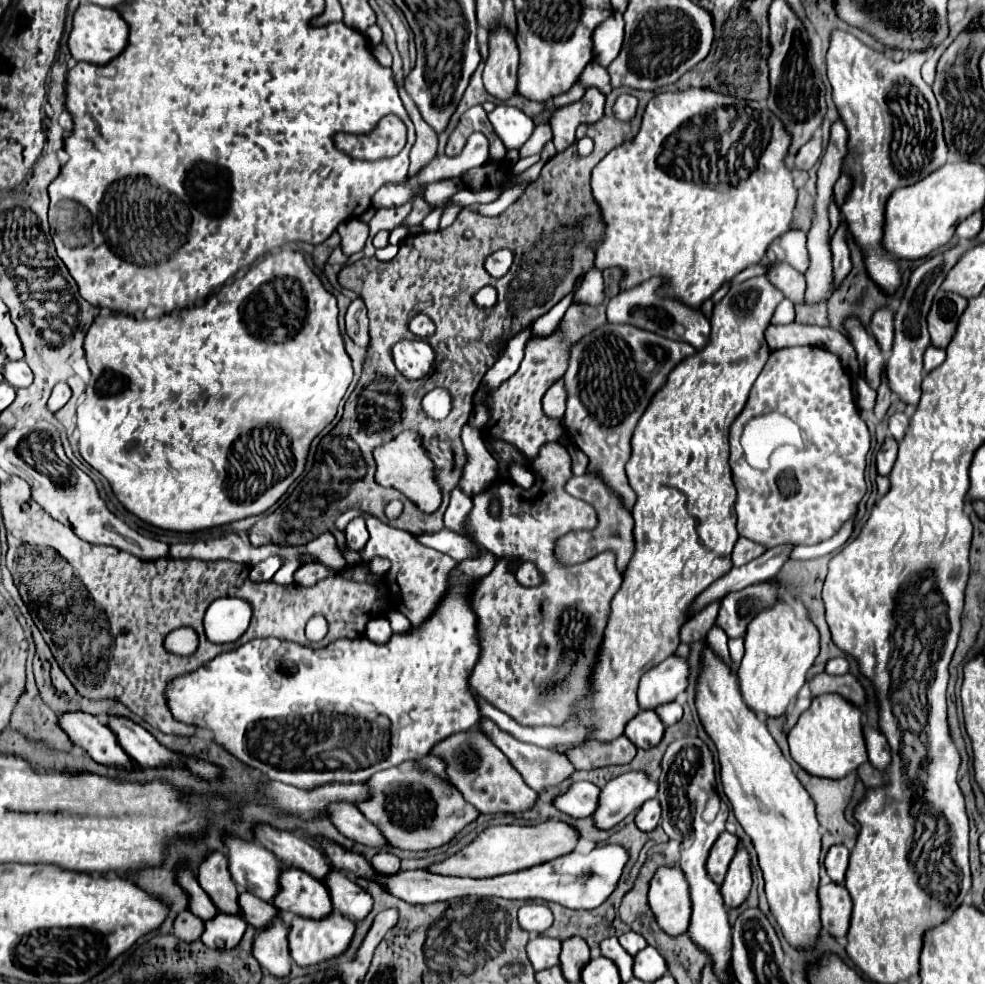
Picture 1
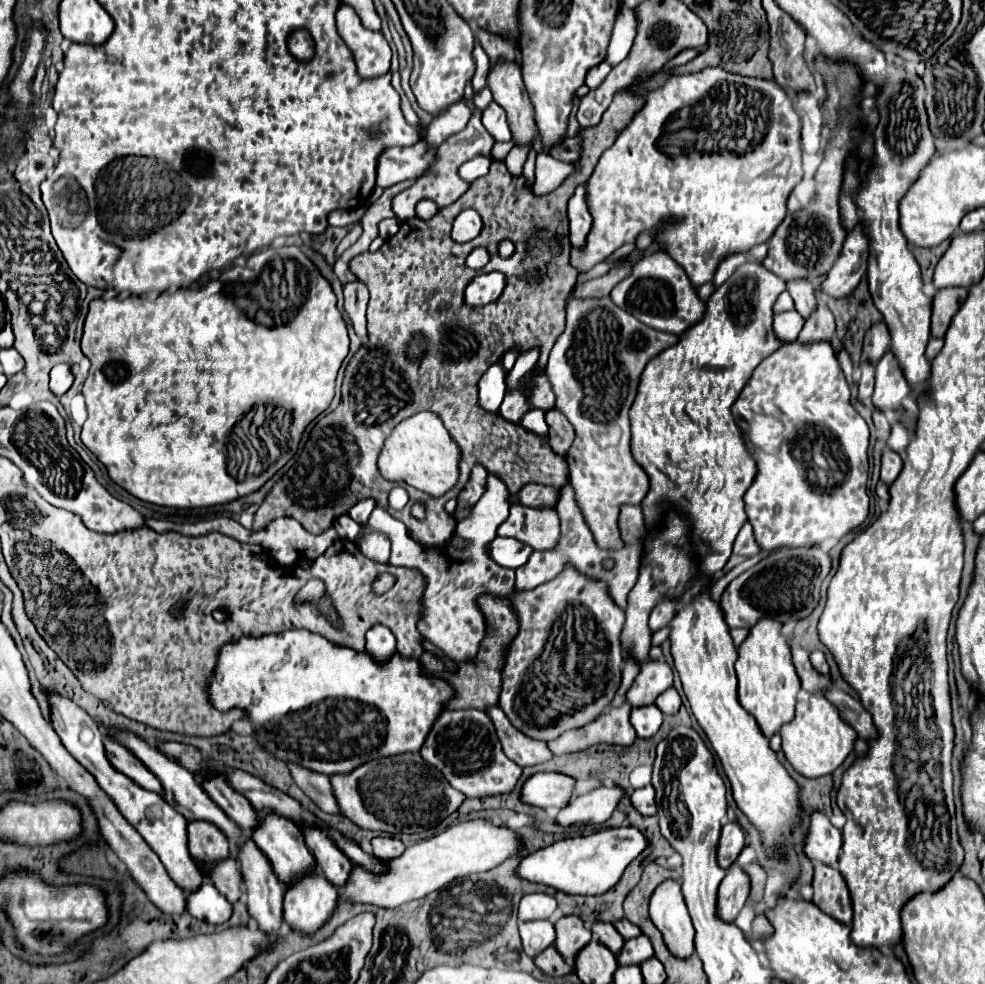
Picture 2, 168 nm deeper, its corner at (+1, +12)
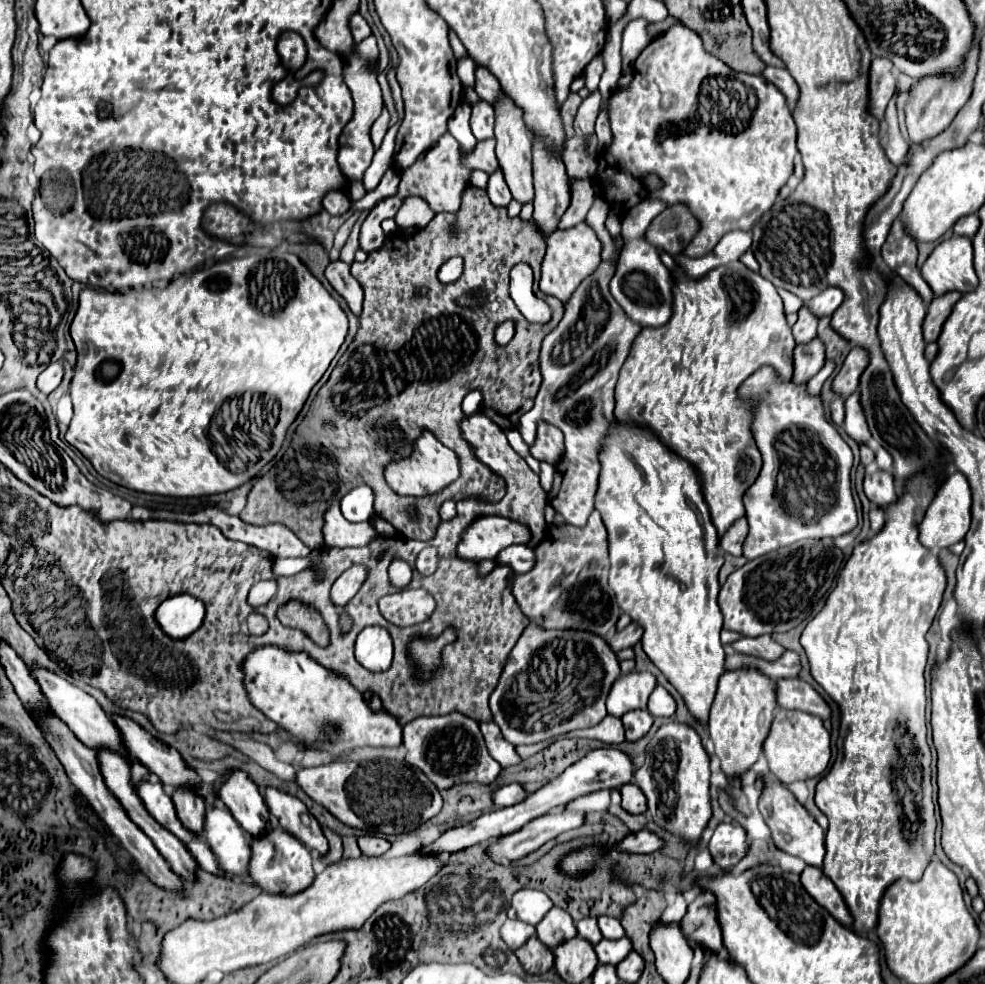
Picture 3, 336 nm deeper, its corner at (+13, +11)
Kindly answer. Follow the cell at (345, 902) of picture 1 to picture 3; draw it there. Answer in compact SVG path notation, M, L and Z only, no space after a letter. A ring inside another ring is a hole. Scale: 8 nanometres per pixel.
M266 789L264 799L284 831L298 837L298 841L302 841L310 851L316 851L320 857L328 853L328 841L322 833L322 827L298 797L276 789Z

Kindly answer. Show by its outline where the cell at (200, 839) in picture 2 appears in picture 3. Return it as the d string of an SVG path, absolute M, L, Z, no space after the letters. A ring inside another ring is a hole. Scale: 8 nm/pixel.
M176 789L172 801L176 805L176 813L182 825L190 829L190 833L202 835L206 819L206 801L202 801L202 797L198 797L198 793L190 789Z

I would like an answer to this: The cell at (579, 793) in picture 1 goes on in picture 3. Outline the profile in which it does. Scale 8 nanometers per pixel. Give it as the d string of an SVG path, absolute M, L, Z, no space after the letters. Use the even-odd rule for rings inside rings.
M510 783L510 785L500 787L494 793L494 803L498 807L510 807L510 805L516 805L516 803L524 801L526 797L528 797L528 793L526 793L526 789L520 783Z

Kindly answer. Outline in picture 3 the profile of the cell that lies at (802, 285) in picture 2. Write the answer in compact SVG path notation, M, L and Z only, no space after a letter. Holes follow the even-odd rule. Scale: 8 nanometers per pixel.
M804 303L802 309L798 311L798 321L792 327L796 343L808 343L816 335L816 327L818 327L818 319L814 317L814 313L810 313L810 309L806 309Z

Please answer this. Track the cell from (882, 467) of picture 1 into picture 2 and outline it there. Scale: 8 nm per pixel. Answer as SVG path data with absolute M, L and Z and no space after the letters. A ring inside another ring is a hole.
M884 450L884 454L882 454L882 470L880 470L880 480L884 482L884 484L892 484L896 478L898 478L898 474L900 474L900 470L902 470L902 458L896 454L896 452L892 452L892 450Z

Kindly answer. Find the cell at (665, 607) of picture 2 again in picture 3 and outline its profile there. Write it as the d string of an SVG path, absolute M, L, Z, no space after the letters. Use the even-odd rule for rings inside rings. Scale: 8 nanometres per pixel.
M632 621L626 629L614 633L612 639L608 637L608 643L610 643L610 647L612 647L614 651L620 651L620 649L626 649L626 647L636 645L636 643L640 641L640 637L642 637L642 627Z

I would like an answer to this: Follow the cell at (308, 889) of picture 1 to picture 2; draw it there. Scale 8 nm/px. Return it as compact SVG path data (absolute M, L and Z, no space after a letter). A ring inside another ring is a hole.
M268 812L268 814L262 814L260 816L260 822L258 826L254 828L252 832L252 840L258 844L258 848L266 854L266 858L270 860L276 876L284 882L284 884L290 884L296 876L302 876L306 874L308 870L314 870L316 862L314 862L314 856L308 852L306 848L306 842L304 842L304 836L300 832L300 828L296 826L296 822L284 818L284 816L278 816L274 812Z

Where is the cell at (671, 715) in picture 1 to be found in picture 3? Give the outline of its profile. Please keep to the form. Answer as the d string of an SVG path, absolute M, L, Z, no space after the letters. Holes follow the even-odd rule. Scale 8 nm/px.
M656 685L656 689L652 691L650 701L648 701L648 711L654 717L672 717L674 715L676 703L662 685Z

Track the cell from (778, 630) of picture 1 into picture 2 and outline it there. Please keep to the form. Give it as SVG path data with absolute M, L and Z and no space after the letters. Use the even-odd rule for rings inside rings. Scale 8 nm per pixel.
M766 618L760 620L748 634L746 642L738 648L736 676L738 676L738 702L742 708L754 716L760 732L766 738L772 738L784 724L794 718L796 694L800 690L798 674L792 666L788 638L780 634L782 624Z

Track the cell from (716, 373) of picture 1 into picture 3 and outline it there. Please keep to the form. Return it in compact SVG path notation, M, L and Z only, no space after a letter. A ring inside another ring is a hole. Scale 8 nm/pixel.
M740 261L716 267L700 281L688 279L682 267L678 267L672 277L672 319L664 327L642 329L634 341L630 357L626 359L616 383L616 417L626 425L650 429L670 451L686 459L698 471L710 519L718 531L718 537L722 537L726 527L744 515L742 495L756 481L762 467L762 459L750 431L750 411L748 405L736 397L736 389L764 363L772 365L782 379L790 379L796 341L786 325L782 299L776 293L776 287Z

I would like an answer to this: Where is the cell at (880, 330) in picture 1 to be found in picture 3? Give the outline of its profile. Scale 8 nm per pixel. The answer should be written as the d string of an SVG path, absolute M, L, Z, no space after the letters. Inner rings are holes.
M852 347L842 369L838 371L838 375L834 377L834 383L832 383L832 389L838 393L838 395L852 395L856 389L858 389L858 381L866 369L866 363L870 361L870 353L866 353L866 349L862 347Z

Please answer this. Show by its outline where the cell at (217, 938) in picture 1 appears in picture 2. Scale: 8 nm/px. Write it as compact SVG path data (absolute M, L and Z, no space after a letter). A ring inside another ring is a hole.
M200 884L198 890L186 894L186 910L200 920L206 920L210 924L222 924L230 918L232 906L226 902L224 896L210 884Z

